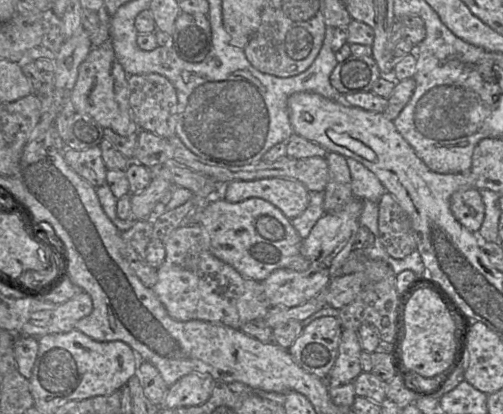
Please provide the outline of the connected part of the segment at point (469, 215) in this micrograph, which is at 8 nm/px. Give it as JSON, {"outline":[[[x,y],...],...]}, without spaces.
{"outline":[[[462,188],[450,198],[455,218],[468,230],[477,233],[485,216],[485,205],[477,188]]]}

